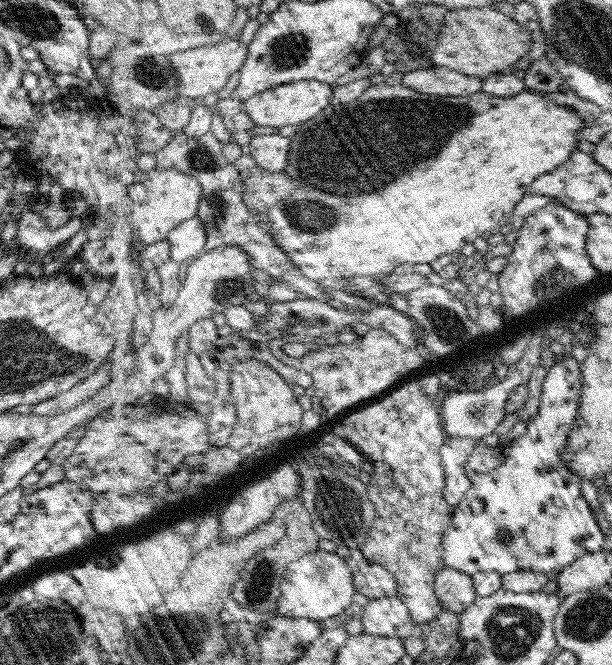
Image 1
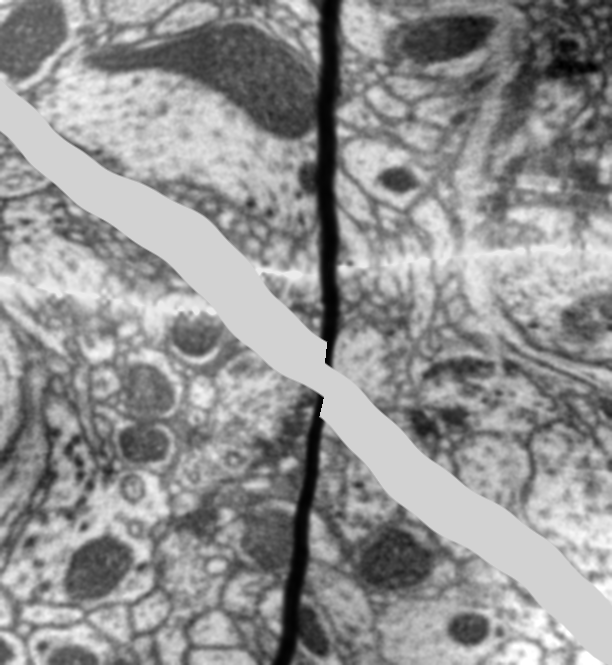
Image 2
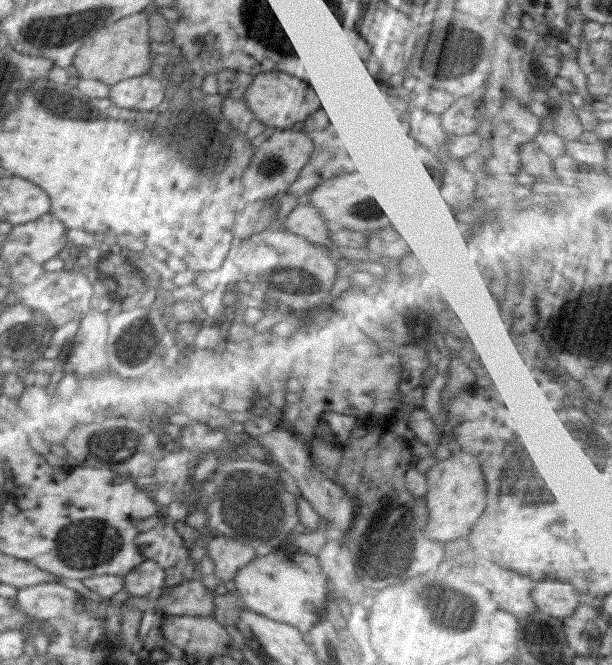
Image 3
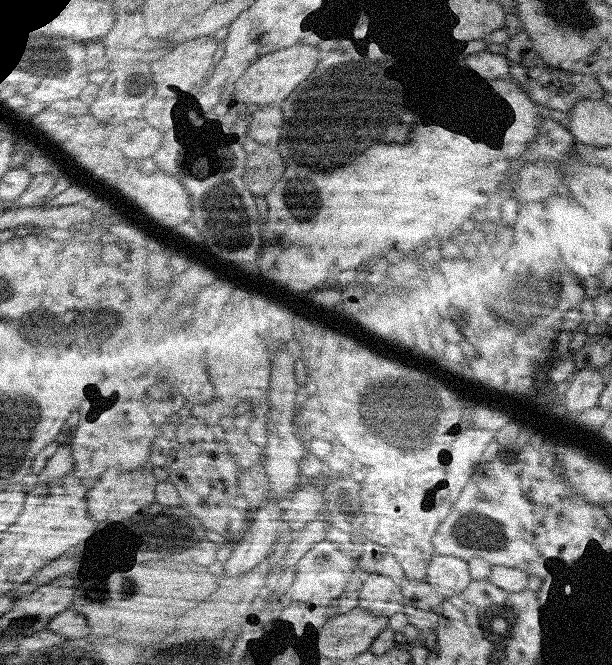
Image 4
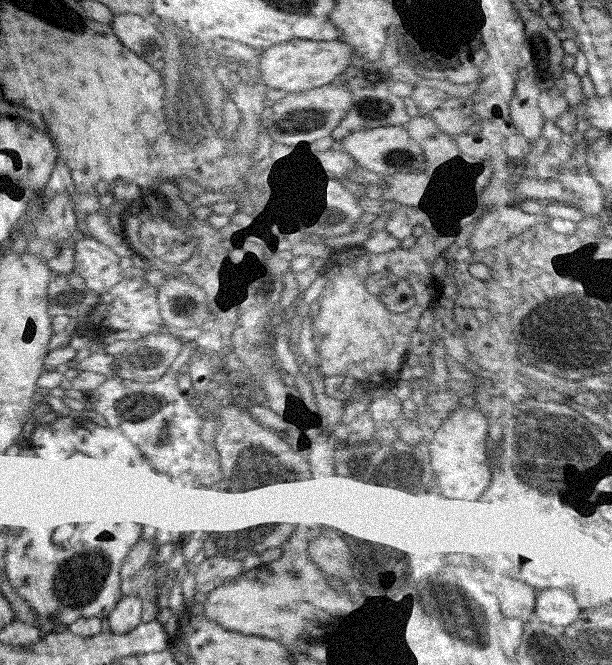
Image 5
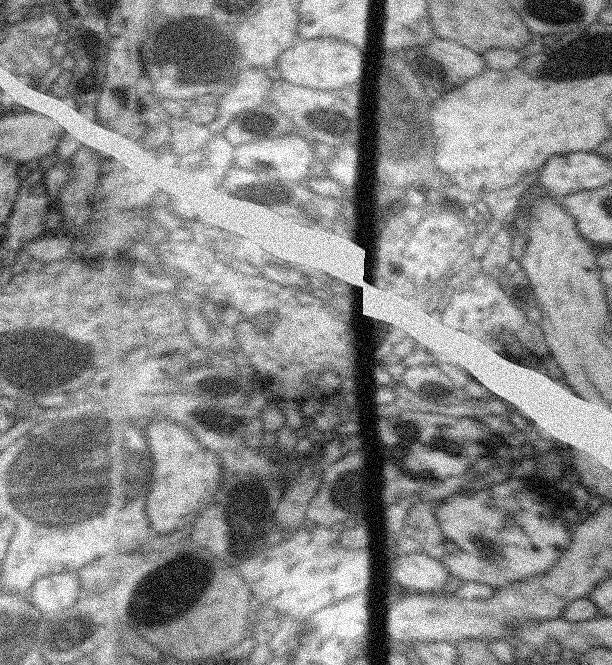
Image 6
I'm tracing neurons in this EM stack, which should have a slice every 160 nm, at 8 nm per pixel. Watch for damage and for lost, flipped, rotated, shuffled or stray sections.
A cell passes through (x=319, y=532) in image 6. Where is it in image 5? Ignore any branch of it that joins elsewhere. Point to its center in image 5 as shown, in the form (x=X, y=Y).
(x=286, y=605)

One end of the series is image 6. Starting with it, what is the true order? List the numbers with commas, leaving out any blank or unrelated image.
6, 5, 3, 2, 1, 4

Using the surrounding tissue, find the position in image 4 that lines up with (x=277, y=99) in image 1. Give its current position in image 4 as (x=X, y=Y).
(x=268, y=72)

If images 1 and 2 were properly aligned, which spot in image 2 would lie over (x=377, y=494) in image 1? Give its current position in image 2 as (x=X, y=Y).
(x=236, y=522)

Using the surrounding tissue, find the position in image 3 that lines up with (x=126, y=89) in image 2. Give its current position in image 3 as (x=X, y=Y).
(x=93, y=142)

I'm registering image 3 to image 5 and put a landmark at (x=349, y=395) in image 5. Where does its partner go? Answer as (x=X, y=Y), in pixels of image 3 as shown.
(x=336, y=430)

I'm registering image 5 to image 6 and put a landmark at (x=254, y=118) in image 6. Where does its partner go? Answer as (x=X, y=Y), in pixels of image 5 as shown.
(x=381, y=106)

